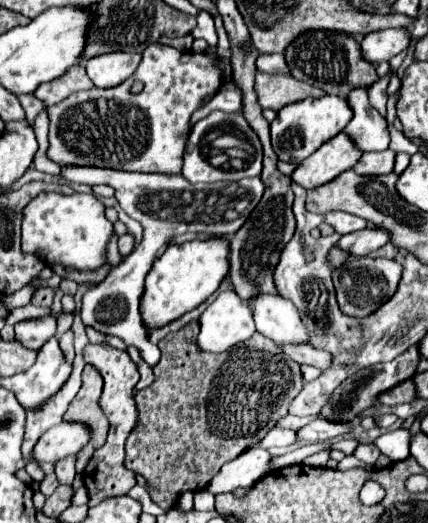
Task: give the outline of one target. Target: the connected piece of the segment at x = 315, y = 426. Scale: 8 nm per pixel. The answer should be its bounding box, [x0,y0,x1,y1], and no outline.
[296,419,350,441]

